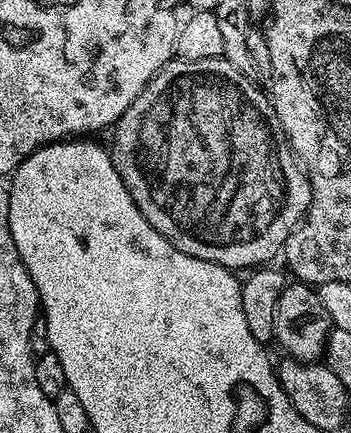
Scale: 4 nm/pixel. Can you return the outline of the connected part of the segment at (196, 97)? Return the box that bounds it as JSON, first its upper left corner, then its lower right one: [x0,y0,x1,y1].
[109,57,311,269]

